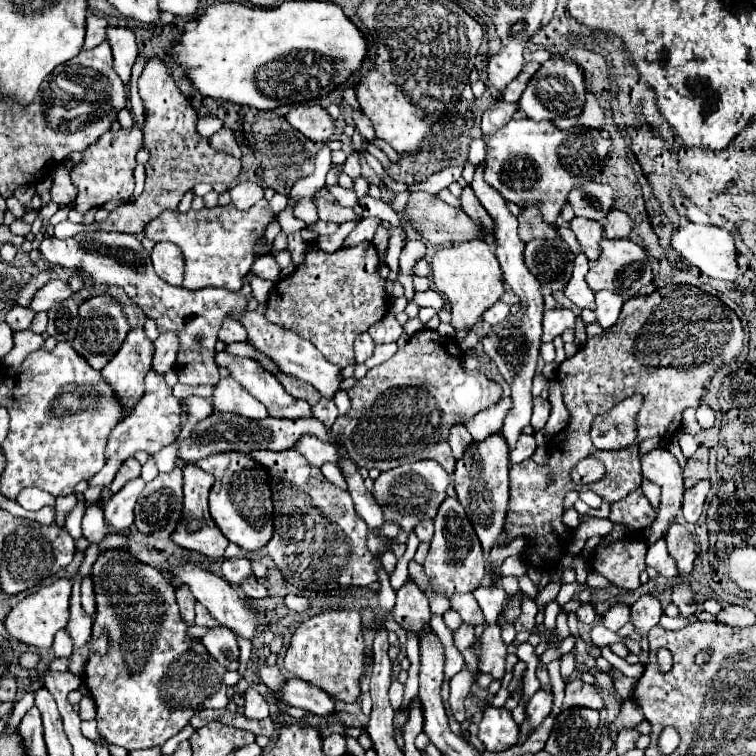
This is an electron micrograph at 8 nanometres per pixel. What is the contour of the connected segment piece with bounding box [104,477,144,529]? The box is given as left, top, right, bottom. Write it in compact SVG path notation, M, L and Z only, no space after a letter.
M132 479L128 481L116 495L110 497L104 517L116 527L116 529L128 529L134 523L134 507L144 489L144 479Z

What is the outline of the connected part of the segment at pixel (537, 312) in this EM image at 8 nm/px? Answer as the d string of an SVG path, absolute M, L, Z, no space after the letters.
M482 167L476 169L474 181L470 185L472 185L478 201L484 205L484 209L494 219L494 231L492 233L494 233L494 239L496 239L496 257L500 261L500 269L502 269L504 281L520 297L520 305L522 305L520 311L516 313L516 317L508 317L500 325L492 325L492 331L488 335L484 335L484 339L482 339L484 351L490 355L490 359L496 363L500 375L510 385L510 395L514 399L514 407L512 407L512 411L504 419L502 435L506 437L508 445L514 447L516 441L518 441L518 437L520 437L520 433L522 433L522 427L530 425L530 415L532 415L532 393L530 393L530 389L532 389L532 377L536 373L538 353L540 353L540 345L542 345L544 297L542 297L538 279L528 271L528 267L524 263L524 247L526 245L518 239L516 217L510 215L510 211L508 211L506 201L502 199L502 195L498 195L498 191L494 191L482 179Z

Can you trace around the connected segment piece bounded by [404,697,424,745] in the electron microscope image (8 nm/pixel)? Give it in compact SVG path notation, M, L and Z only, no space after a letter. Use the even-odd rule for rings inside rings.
M416 697L414 703L412 703L414 711L410 711L410 719L406 723L406 729L404 729L404 743L410 745L414 743L414 739L418 737L418 733L422 731L424 727L424 717L422 717L422 705L420 705L420 699Z

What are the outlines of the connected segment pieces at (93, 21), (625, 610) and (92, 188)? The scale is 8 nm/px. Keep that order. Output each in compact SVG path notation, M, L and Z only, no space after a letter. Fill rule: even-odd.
M88 15L86 17L86 41L84 41L84 49L94 49L96 45L100 45L106 39L106 19L104 17L96 17L96 15Z
M614 603L606 613L602 613L602 619L610 631L618 631L630 621L630 607L624 603Z
M138 127L120 129L120 131L106 131L94 145L82 151L82 161L72 167L72 181L78 187L76 197L76 211L86 213L92 207L102 207L108 201L128 199L134 193L134 167L136 167L136 153L142 147L142 131Z

